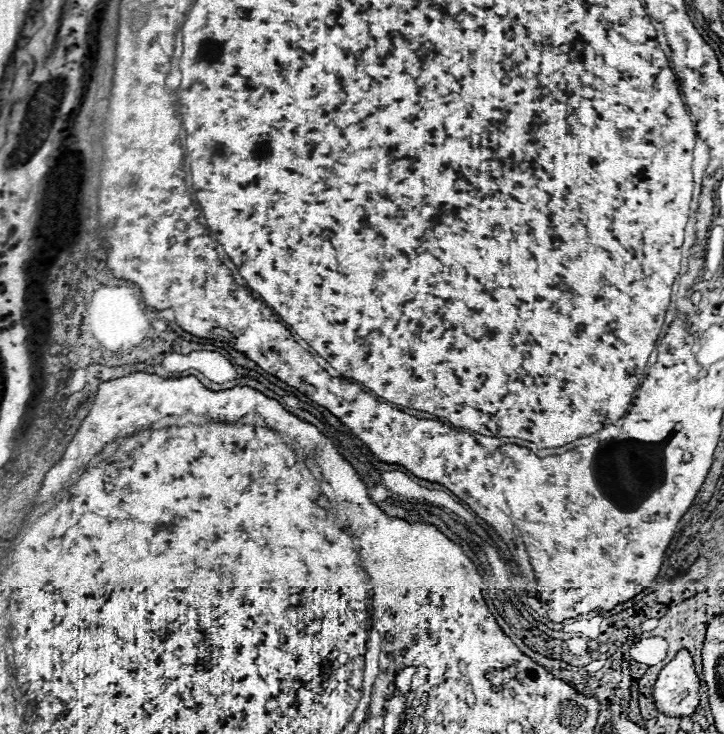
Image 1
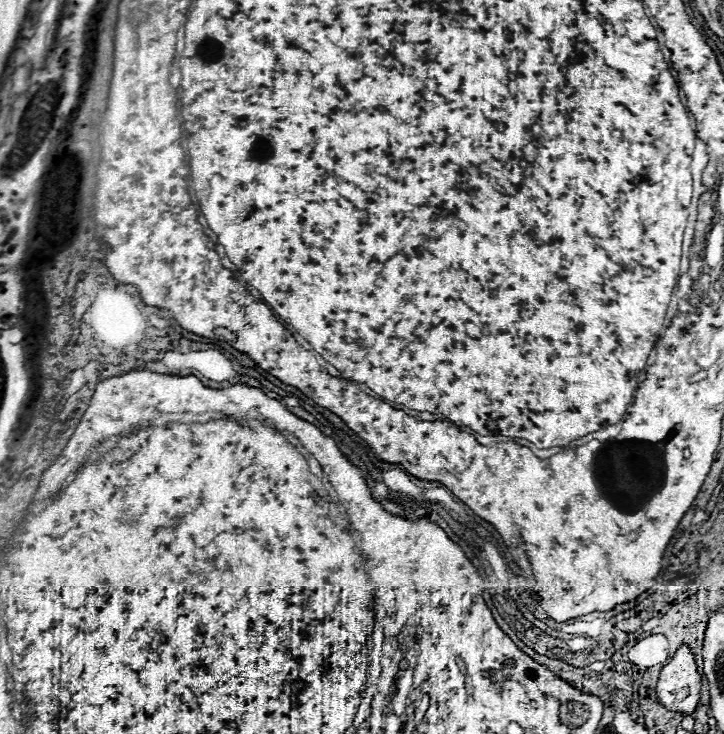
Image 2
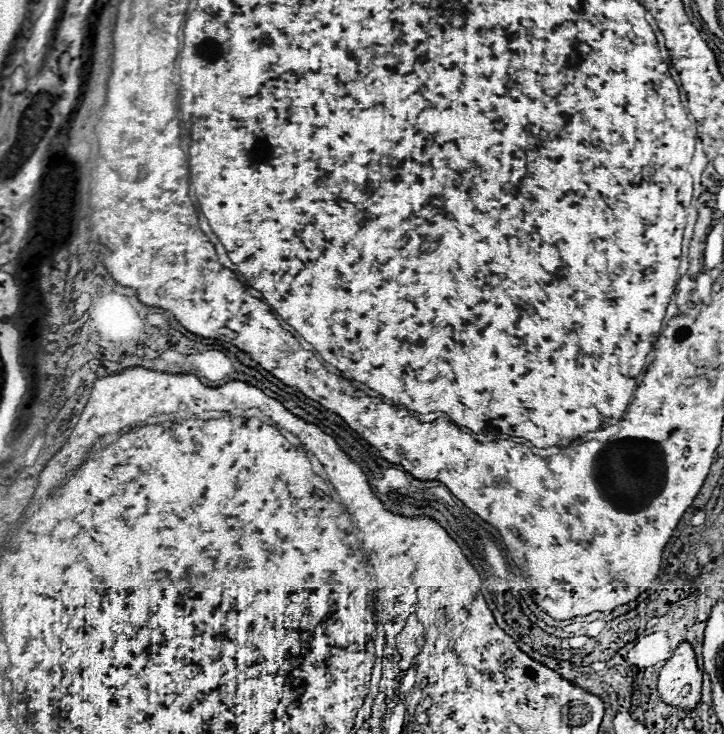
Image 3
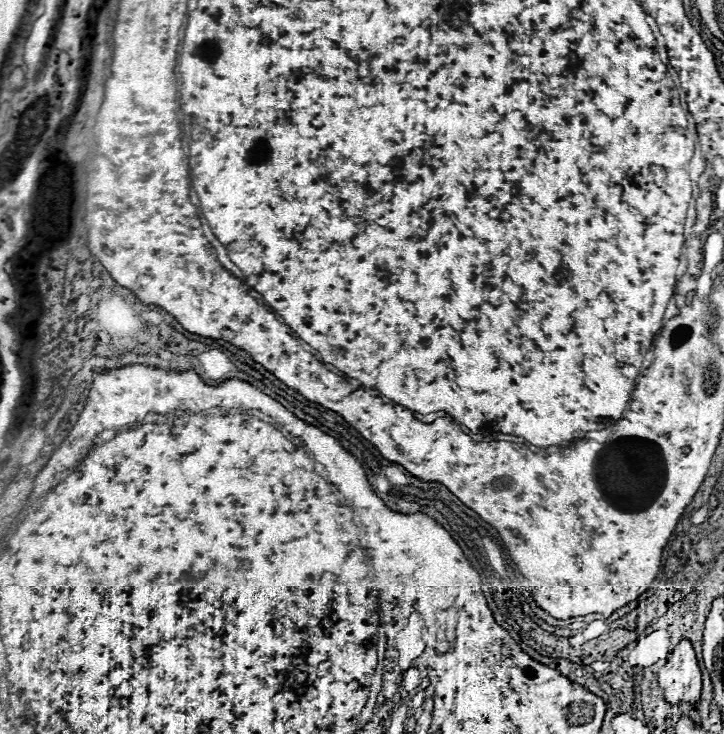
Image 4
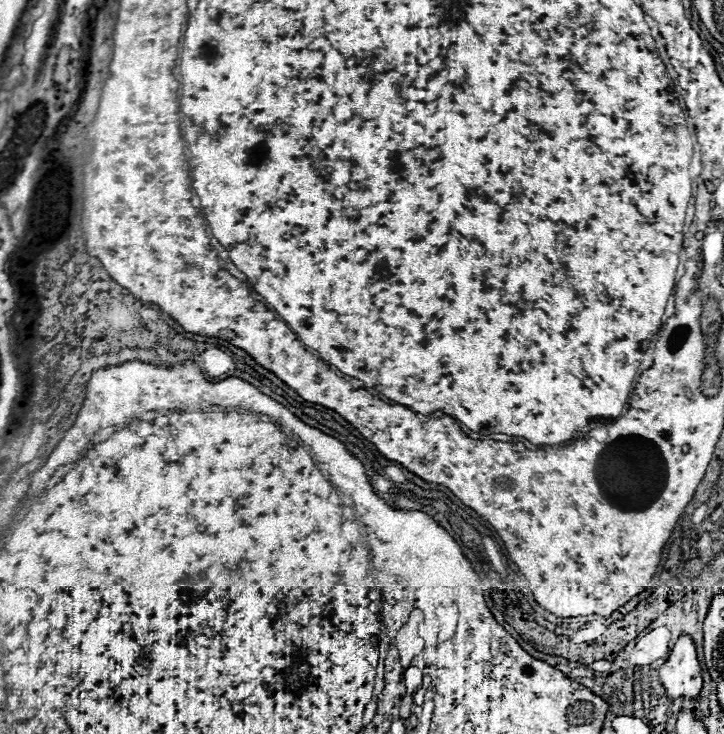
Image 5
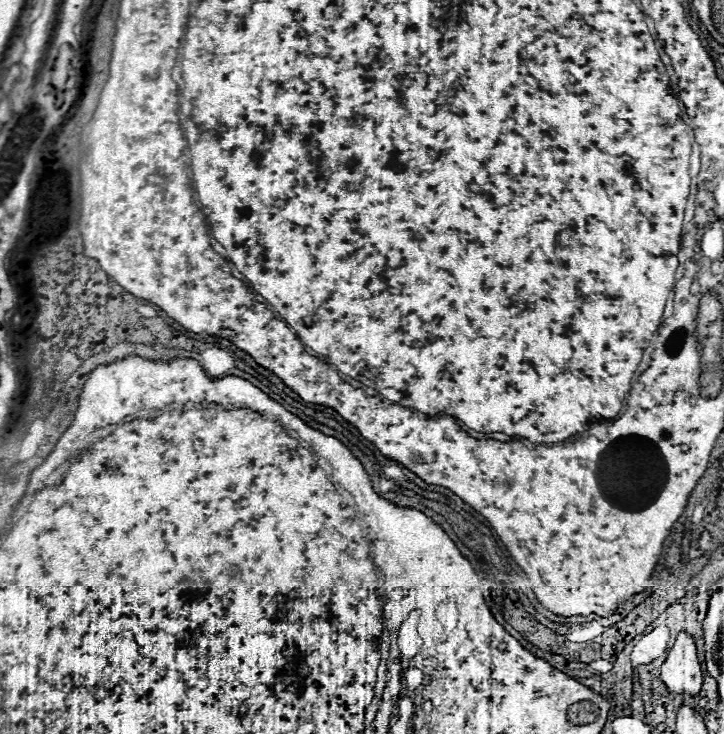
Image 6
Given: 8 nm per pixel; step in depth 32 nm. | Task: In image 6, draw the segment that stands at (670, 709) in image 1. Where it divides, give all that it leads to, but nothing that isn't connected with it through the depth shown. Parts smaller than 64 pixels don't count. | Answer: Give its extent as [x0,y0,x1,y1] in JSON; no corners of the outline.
[660,632,702,696]

